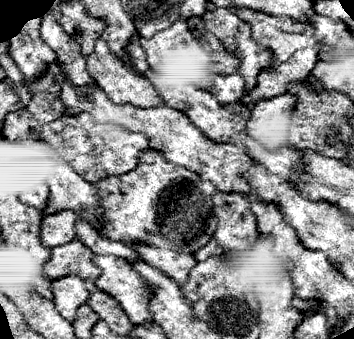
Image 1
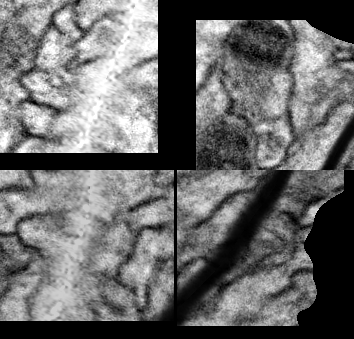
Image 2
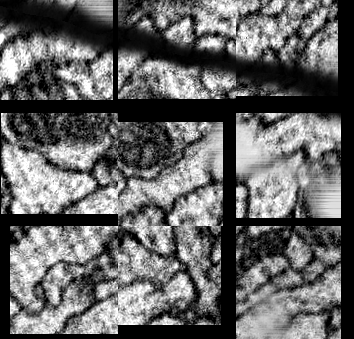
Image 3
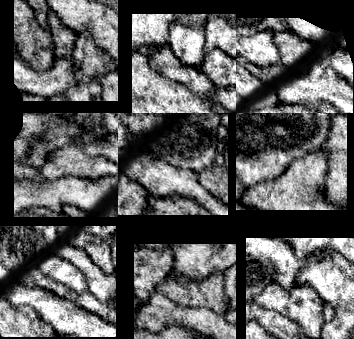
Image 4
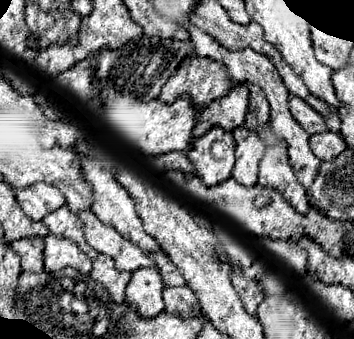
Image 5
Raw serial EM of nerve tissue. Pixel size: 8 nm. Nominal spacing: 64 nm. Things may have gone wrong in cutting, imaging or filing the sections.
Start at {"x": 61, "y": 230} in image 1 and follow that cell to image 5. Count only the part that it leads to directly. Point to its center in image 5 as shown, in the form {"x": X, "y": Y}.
{"x": 144, "y": 289}

